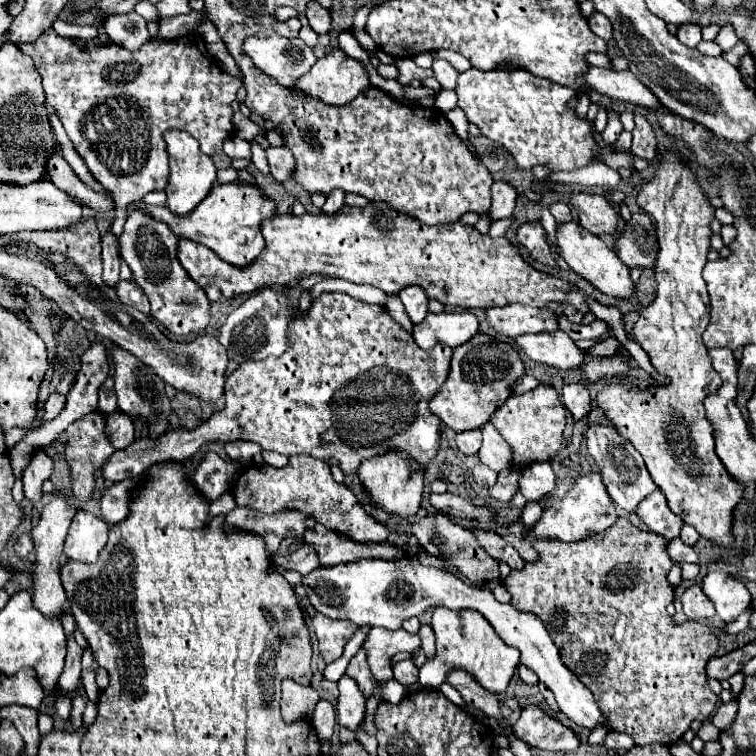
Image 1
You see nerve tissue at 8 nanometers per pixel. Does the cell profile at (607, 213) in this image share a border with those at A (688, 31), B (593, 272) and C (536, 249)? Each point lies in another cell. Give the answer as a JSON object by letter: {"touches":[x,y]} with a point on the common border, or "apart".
{"A":"apart","B":{"touches":[587,229]},"C":"apart"}

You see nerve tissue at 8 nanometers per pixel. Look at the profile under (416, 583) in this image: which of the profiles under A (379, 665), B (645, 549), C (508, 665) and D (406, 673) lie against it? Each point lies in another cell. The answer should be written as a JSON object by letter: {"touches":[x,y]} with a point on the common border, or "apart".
{"A":{"touches":[386,628]},"B":{"touches":[562,659]},"C":{"touches":[486,620]},"D":"apart"}

